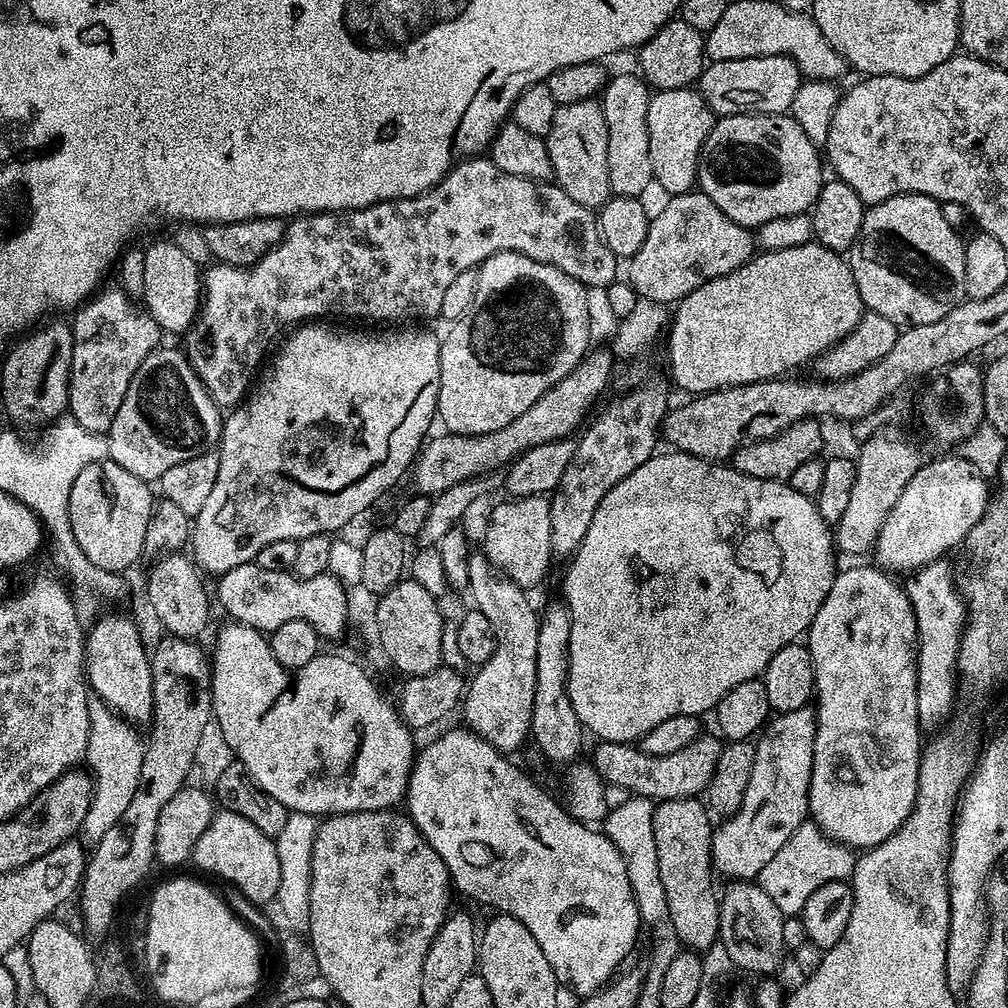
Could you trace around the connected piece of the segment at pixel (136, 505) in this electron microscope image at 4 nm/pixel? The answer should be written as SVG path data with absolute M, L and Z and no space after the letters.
M99 460L78 478L74 478L74 486L70 490L70 502L68 503L68 521L74 530L74 538L78 538L78 546L82 546L82 554L94 562L94 566L102 566L107 572L127 573L127 568L144 554L144 543L146 542L146 526L150 526L152 509L154 507L154 492L150 489L149 481L130 474L130 470L122 470L118 462L113 460Z

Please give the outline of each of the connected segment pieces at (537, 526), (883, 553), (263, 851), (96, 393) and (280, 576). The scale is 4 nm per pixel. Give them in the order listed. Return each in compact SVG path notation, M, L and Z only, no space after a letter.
M518 496L505 501L488 520L482 555L500 575L507 576L519 588L532 590L535 584L543 582L548 563L554 560L550 546L550 503L544 496Z
M959 454L944 456L941 460L921 463L920 469L906 482L906 490L898 494L898 500L886 514L882 522L882 530L878 530L878 538L874 545L875 563L889 573L904 572L911 574L917 568L925 568L945 555L947 548L963 545L968 531L976 525L990 499L990 484L970 461Z
M217 811L202 838L198 838L190 860L202 871L213 872L214 875L229 880L231 887L241 892L252 904L268 906L276 899L280 877L276 841L273 837L262 834L258 826L246 822L242 814Z
M121 287L107 288L93 295L73 315L72 370L68 393L71 416L86 431L101 434L107 433L113 424L133 374L162 342L160 327L147 311L136 307Z
M257 564L234 566L234 570L223 573L214 588L214 596L229 612L237 624L257 628L259 632L271 634L282 626L282 622L301 620L308 622L325 641L336 640L348 624L347 591L335 576L325 574L318 578L297 580L291 572L262 570Z

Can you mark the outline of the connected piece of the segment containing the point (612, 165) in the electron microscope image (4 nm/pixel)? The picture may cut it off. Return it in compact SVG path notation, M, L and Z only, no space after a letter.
M624 72L621 76L613 75L604 85L602 103L606 114L606 130L610 138L608 151L608 169L610 170L610 186L617 196L643 197L644 191L653 187L652 167L650 166L650 134L646 130L646 110L650 106L650 88L639 75Z

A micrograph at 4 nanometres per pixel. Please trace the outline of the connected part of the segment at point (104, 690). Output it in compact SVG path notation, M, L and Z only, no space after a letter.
M102 616L86 632L84 646L86 684L94 693L95 699L111 708L117 716L123 717L133 726L147 725L152 719L152 665L149 663L149 653L140 652L144 648L144 640L140 637L134 621L127 620L124 616Z

